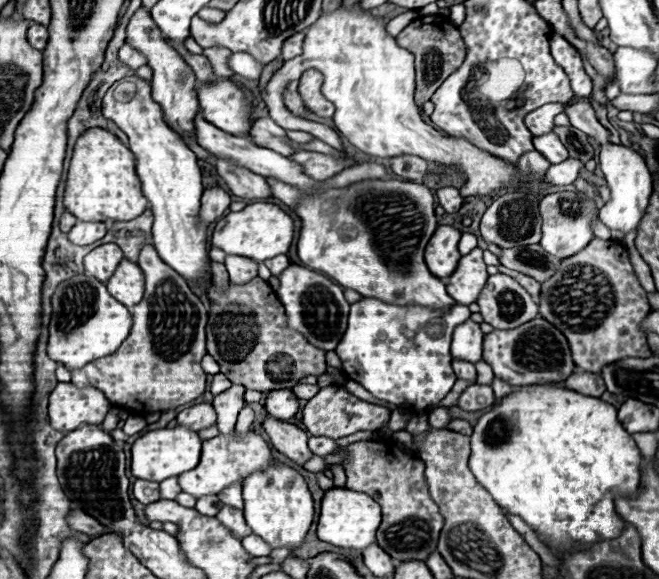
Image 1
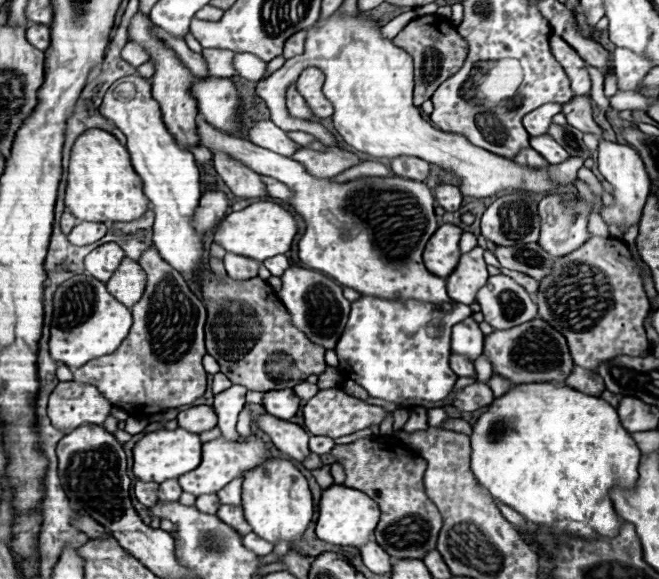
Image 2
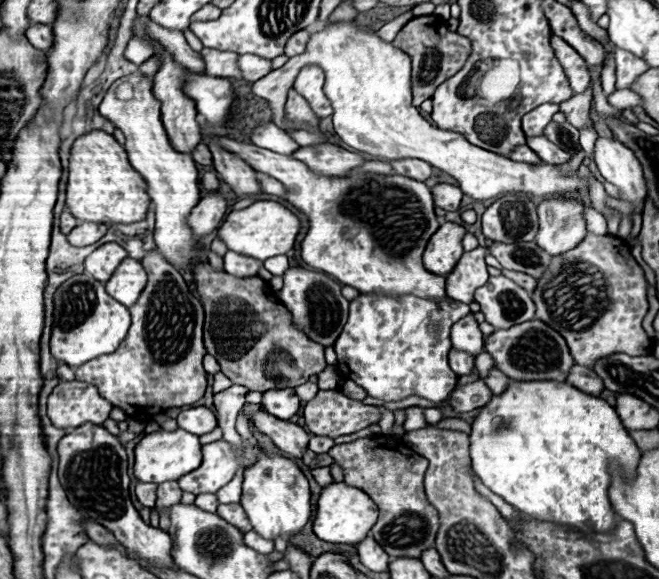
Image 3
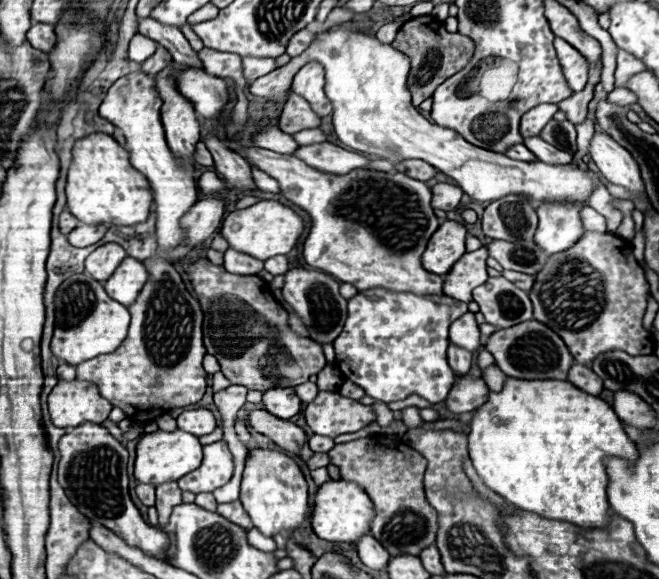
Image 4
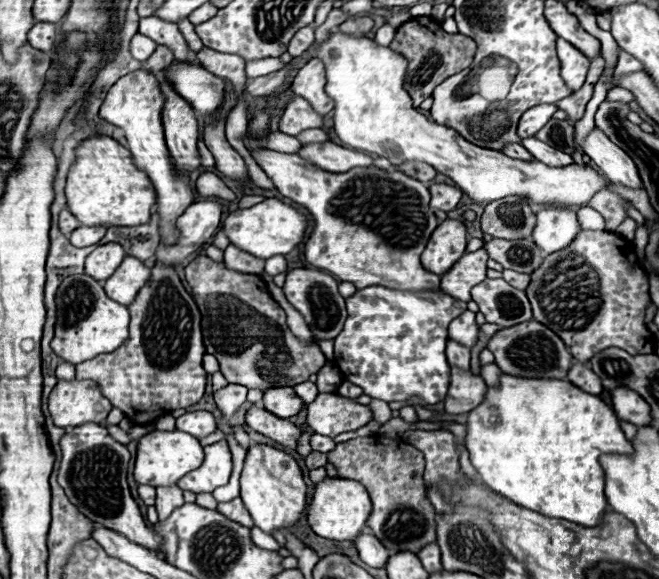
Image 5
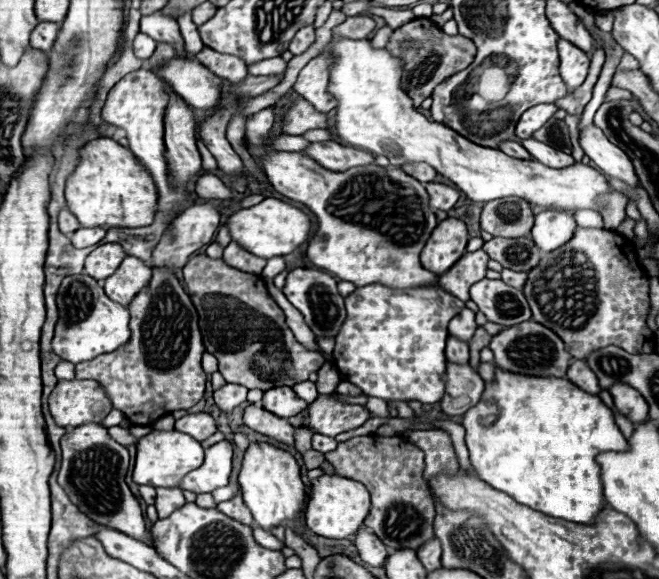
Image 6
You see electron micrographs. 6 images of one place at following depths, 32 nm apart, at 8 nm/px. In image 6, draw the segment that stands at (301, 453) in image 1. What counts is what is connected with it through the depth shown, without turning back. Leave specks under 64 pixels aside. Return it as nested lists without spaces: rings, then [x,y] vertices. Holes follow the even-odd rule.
[[[252,404],[246,406],[242,418],[244,418],[244,424],[250,426],[252,430],[266,434],[288,446],[294,444],[294,426],[288,420],[282,420],[280,416],[274,416],[272,412],[264,410],[262,406],[252,406]]]

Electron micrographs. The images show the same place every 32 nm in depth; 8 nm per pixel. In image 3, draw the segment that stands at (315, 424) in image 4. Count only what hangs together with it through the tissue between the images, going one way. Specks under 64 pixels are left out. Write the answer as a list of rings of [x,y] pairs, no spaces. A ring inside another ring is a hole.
[[[320,390],[316,398],[306,404],[304,418],[312,434],[338,438],[376,424],[380,412],[376,406],[352,400],[340,390]]]

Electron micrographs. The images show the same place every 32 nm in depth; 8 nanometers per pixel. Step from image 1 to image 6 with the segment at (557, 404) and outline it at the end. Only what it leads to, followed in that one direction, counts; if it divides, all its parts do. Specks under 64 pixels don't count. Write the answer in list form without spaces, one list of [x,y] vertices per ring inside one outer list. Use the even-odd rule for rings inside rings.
[[[496,368],[494,382],[486,382],[480,402],[464,414],[462,426],[466,428],[472,468],[480,480],[510,494],[524,506],[578,524],[592,524],[604,508],[600,466],[594,458],[608,450],[628,450],[626,438],[614,424],[612,410],[606,408],[598,396],[580,390],[566,378],[524,378],[524,374],[508,374],[500,368]]]

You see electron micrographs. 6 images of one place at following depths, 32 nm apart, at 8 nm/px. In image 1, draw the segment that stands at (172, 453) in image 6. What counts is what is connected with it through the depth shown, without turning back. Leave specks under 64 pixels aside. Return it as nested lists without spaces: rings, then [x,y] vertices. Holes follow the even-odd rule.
[[[182,426],[176,428],[160,428],[146,432],[132,446],[132,474],[140,480],[162,482],[172,476],[180,476],[182,472],[192,470],[200,462],[200,446],[202,440],[194,432],[182,432]]]

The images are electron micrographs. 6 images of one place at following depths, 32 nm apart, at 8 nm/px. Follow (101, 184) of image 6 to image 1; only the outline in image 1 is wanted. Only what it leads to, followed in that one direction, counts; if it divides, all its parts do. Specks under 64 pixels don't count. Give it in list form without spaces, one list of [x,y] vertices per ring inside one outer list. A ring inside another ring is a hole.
[[[90,128],[76,140],[68,168],[64,206],[78,220],[90,222],[128,222],[148,208],[140,178],[136,176],[134,154],[108,130]]]

